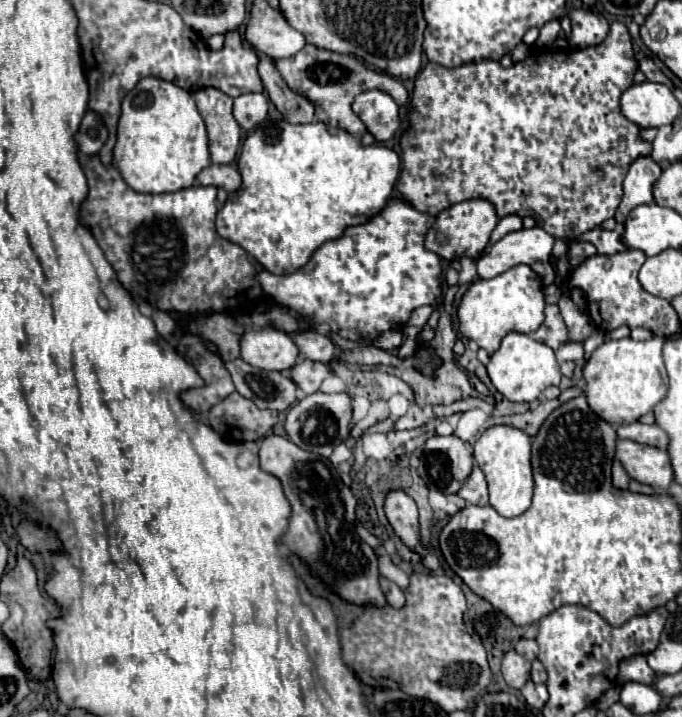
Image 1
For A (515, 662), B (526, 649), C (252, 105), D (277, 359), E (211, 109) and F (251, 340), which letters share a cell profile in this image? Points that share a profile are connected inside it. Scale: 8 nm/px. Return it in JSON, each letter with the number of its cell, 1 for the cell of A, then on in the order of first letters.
{"A":1,"B":2,"C":3,"D":4,"E":5,"F":4}

